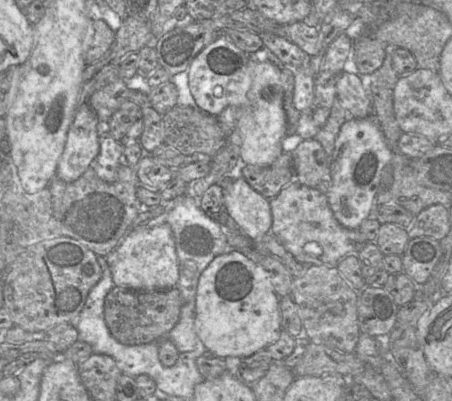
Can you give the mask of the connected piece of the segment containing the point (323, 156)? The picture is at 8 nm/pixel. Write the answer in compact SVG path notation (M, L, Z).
M315 139L302 140L292 151L295 180L316 188L330 168L330 158Z

